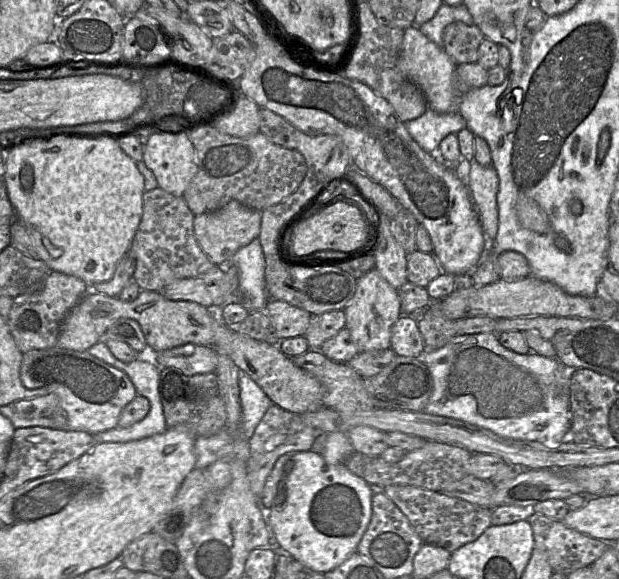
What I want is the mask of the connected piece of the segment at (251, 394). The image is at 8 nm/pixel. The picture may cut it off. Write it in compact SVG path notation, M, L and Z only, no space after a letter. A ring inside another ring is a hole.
M241 373L239 376L239 391L242 410L241 428L245 437L250 439L272 401L261 387L245 373Z

